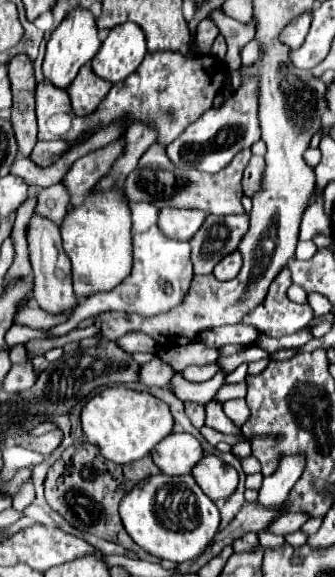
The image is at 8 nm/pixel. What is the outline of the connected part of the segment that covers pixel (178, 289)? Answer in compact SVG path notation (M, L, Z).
M151 227L145 233L133 235L133 271L131 277L127 277L119 287L107 293L91 295L81 303L81 307L71 313L69 321L63 325L55 325L49 329L51 337L59 337L69 333L77 327L79 321L87 317L95 317L103 311L125 311L125 313L137 313L143 317L155 317L159 313L167 313L183 301L183 295L187 295L187 289L193 281L193 267L191 267L191 245L183 241L175 241L165 237L159 227Z

